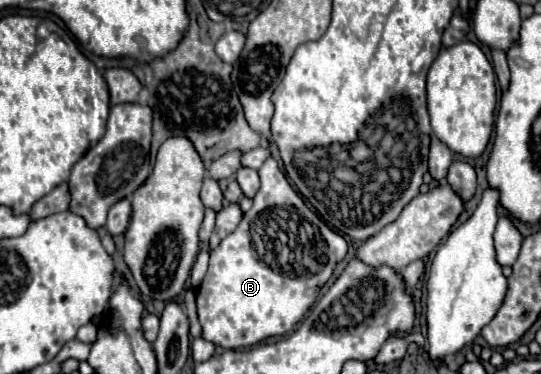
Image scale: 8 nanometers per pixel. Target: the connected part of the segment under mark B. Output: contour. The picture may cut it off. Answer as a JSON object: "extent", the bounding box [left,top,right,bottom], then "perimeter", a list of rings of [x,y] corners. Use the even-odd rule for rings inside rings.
{"extent":[196,158,348,350],"perimeter":[[[268,158],[262,164],[262,168],[258,170],[258,176],[260,176],[262,186],[260,186],[258,194],[254,196],[252,208],[244,214],[238,228],[232,234],[228,234],[216,250],[212,250],[208,272],[206,272],[202,284],[198,286],[198,292],[196,292],[198,320],[202,324],[202,336],[212,344],[216,344],[220,348],[230,348],[230,350],[236,350],[240,346],[252,346],[252,344],[258,344],[258,342],[270,338],[270,336],[282,336],[282,334],[290,332],[302,320],[302,316],[308,312],[308,308],[316,302],[320,286],[326,284],[326,280],[332,276],[332,270],[346,256],[346,250],[348,250],[346,240],[340,234],[336,234],[334,230],[330,230],[304,204],[304,200],[288,184],[286,176],[282,174],[282,170],[278,168],[278,162],[274,158]],[[276,234],[294,234],[294,236],[302,236],[302,238],[312,236],[312,240],[310,240],[312,244],[302,244],[302,238],[298,238],[298,242],[300,242],[298,246],[302,250],[302,256],[304,256],[304,250],[308,252],[312,248],[312,256],[310,256],[312,264],[302,264],[302,258],[298,262],[296,248],[292,250],[294,252],[292,260],[286,260],[284,264],[276,262],[272,266],[268,260],[262,260],[258,256],[258,250],[256,250],[256,240],[260,236],[276,236]]]}

